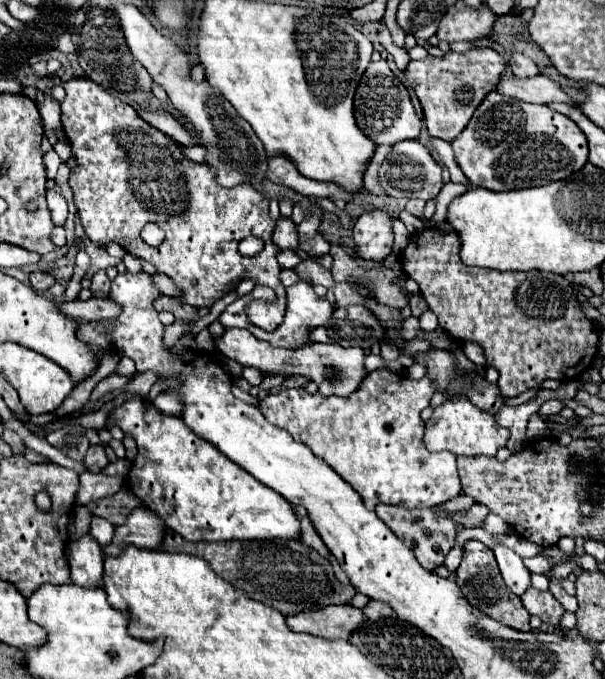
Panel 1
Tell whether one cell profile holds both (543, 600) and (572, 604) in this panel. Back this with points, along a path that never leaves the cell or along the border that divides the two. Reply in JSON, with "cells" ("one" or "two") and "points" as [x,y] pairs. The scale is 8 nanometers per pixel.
{"cells":"two","points":[[549,590],[562,604],[565,611]]}

